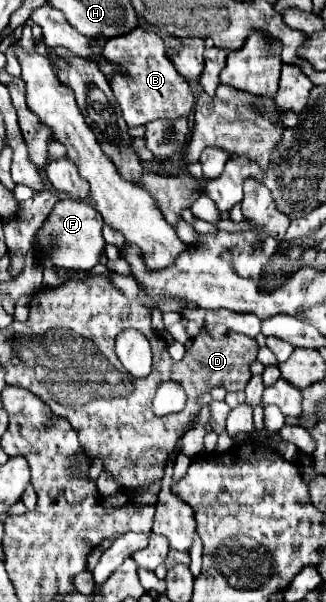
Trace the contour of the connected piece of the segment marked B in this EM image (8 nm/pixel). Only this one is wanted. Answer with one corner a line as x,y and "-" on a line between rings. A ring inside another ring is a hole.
143,28
133,30
127,36
111,38
103,46
105,58
111,62
117,62
123,70
127,70
131,76
115,76
113,80
113,92
121,107
121,112
127,126
145,126
151,120
157,118
183,118
189,116
195,96
191,92
189,82
171,66
171,60
167,58
165,44
155,32
147,32

